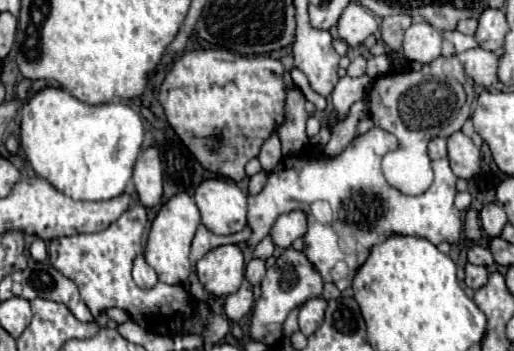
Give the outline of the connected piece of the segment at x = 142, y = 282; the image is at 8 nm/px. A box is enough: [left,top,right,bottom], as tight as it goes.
[133,256,157,288]

